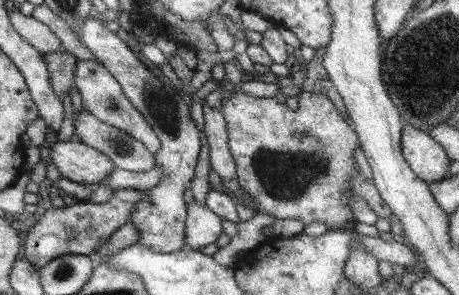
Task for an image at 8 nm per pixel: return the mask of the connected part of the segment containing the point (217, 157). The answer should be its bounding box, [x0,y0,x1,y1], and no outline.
[203,102,237,179]

